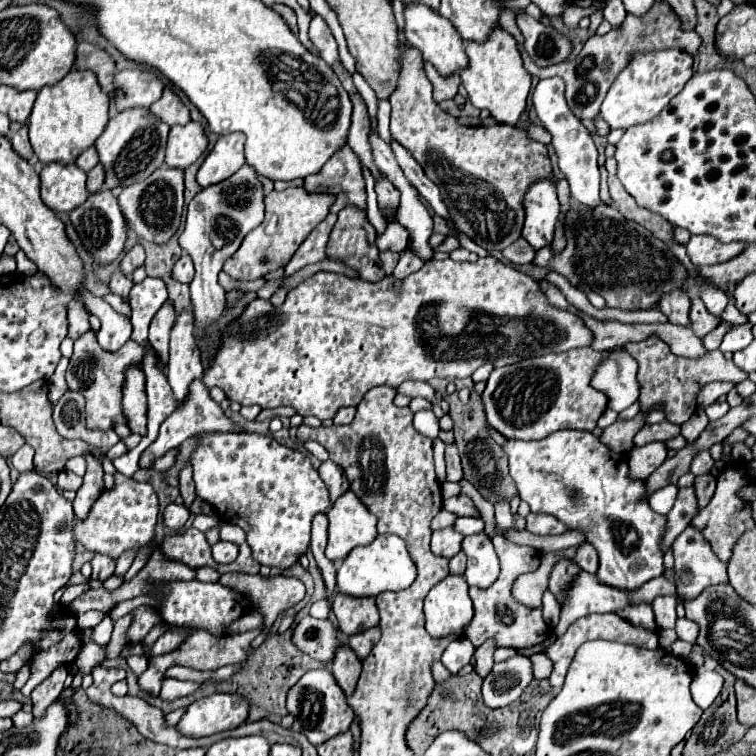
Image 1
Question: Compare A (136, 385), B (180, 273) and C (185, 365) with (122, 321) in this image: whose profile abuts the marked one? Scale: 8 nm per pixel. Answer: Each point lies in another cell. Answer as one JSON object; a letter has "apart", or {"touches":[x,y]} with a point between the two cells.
{"A":"apart","B":"apart","C":"apart"}

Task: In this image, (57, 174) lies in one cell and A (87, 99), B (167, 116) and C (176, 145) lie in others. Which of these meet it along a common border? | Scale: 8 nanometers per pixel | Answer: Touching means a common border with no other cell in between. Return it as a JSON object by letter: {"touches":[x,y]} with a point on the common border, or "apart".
{"A":{"touches":[59,163]},"B":"apart","C":"apart"}

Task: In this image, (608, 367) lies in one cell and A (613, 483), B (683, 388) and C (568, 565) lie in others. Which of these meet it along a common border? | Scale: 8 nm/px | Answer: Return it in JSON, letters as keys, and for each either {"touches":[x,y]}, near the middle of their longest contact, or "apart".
{"A":"apart","B":{"touches":[636,372]},"C":"apart"}

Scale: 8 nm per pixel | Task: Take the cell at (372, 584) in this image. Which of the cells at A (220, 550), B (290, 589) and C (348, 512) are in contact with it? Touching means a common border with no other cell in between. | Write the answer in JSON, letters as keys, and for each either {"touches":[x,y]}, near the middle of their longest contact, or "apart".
{"A":"apart","B":"apart","C":{"touches":[361,545]}}

